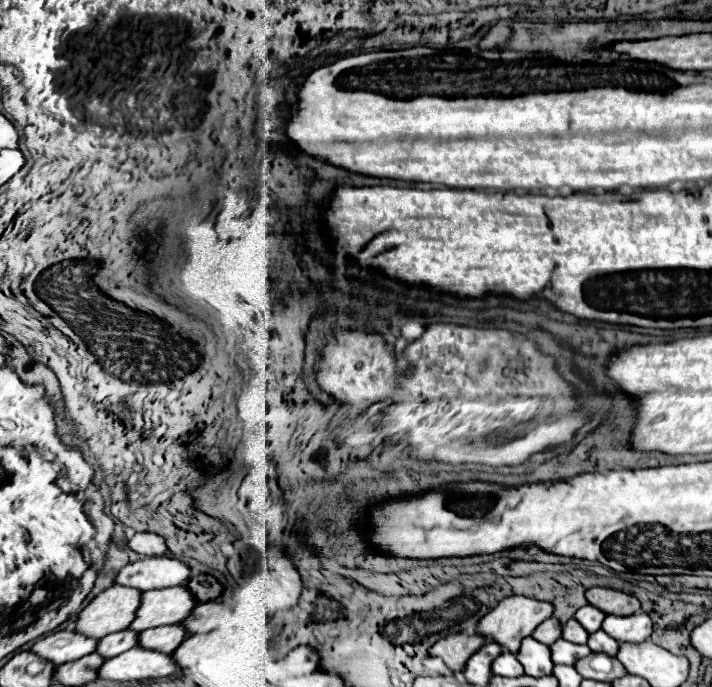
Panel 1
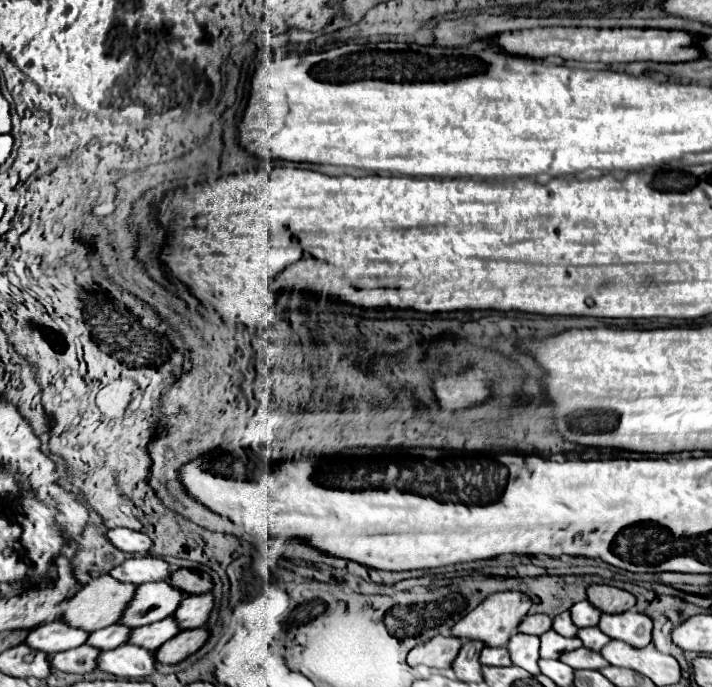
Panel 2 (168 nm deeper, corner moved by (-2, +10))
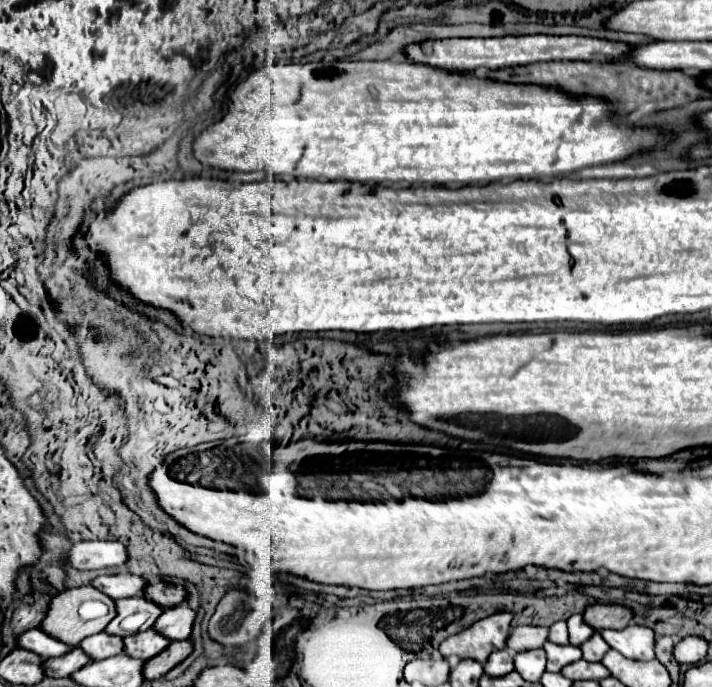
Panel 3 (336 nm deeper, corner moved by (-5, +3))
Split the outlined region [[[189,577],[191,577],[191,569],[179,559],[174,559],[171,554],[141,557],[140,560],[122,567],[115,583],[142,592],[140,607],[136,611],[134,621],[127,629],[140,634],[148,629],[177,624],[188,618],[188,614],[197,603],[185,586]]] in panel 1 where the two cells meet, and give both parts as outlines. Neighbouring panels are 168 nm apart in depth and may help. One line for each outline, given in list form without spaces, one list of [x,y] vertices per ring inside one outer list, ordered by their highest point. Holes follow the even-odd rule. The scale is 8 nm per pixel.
[[[171,554],[141,557],[120,569],[115,583],[144,592],[168,587],[185,586],[191,569]]]
[[[186,586],[142,592],[141,604],[127,629],[142,633],[154,627],[180,623],[196,606]]]

